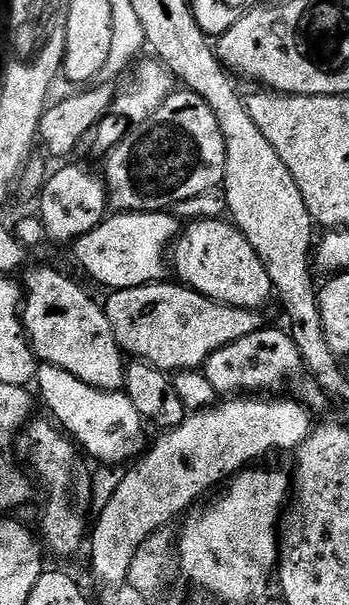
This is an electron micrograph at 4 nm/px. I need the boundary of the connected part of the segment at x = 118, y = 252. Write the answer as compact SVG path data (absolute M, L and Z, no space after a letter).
M169 211L155 213L114 212L112 215L106 216L105 220L97 224L91 231L76 238L72 242L71 248L73 248L74 255L77 256L78 263L85 268L86 275L94 277L99 284L106 285L106 290L116 291L148 285L150 281L156 281L166 276L167 254L179 233L179 225L177 227L177 221L171 214L172 212Z

